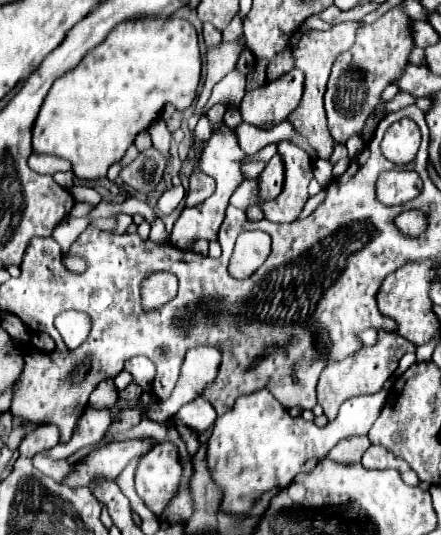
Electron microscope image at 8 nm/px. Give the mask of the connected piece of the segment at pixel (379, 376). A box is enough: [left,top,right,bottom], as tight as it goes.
[318,331,414,419]

